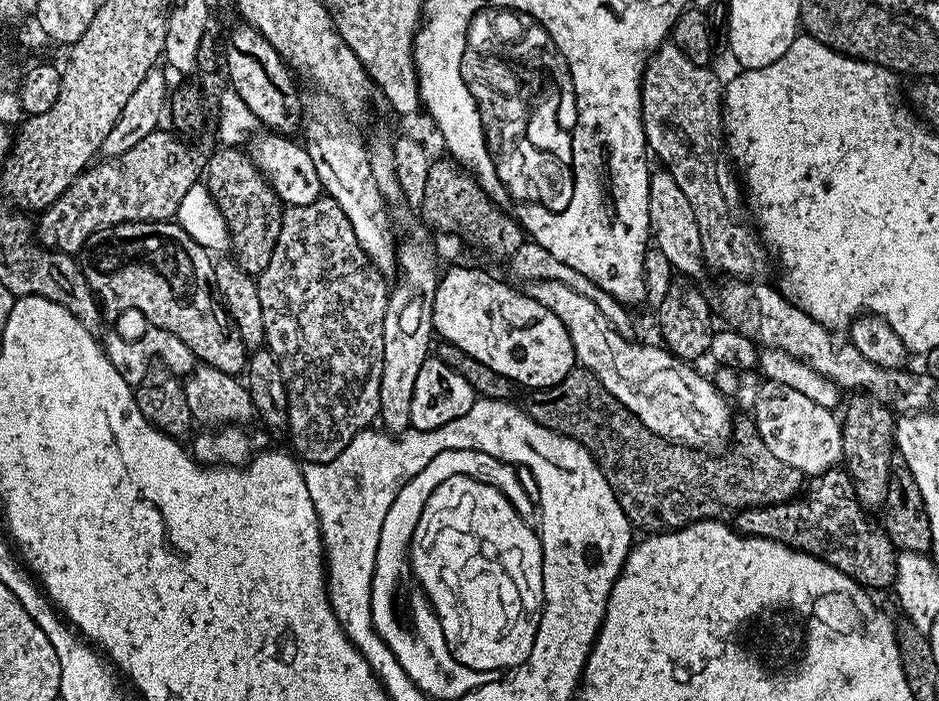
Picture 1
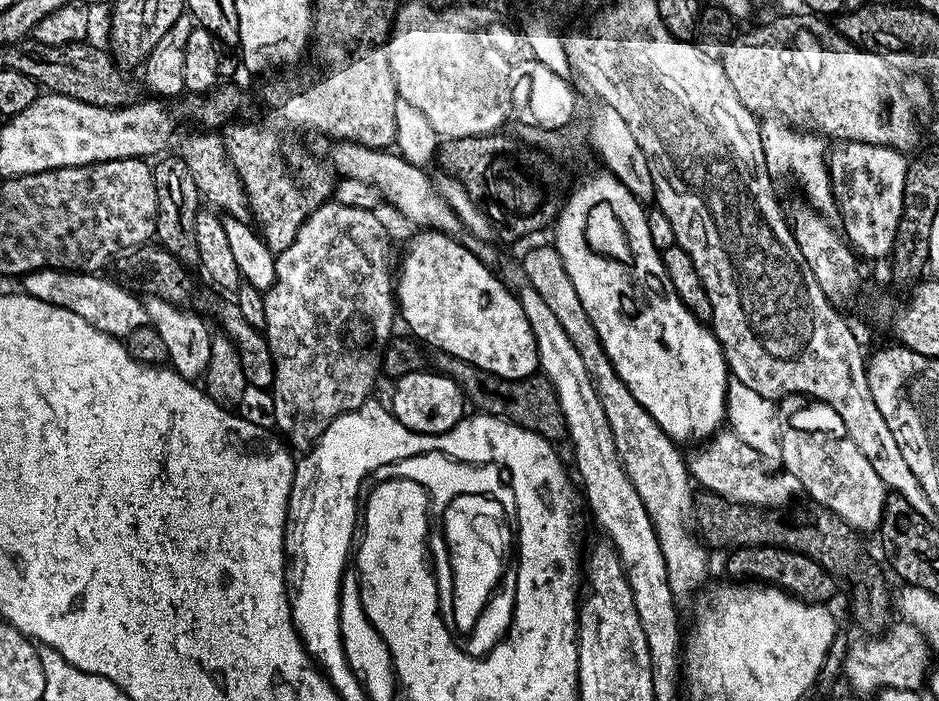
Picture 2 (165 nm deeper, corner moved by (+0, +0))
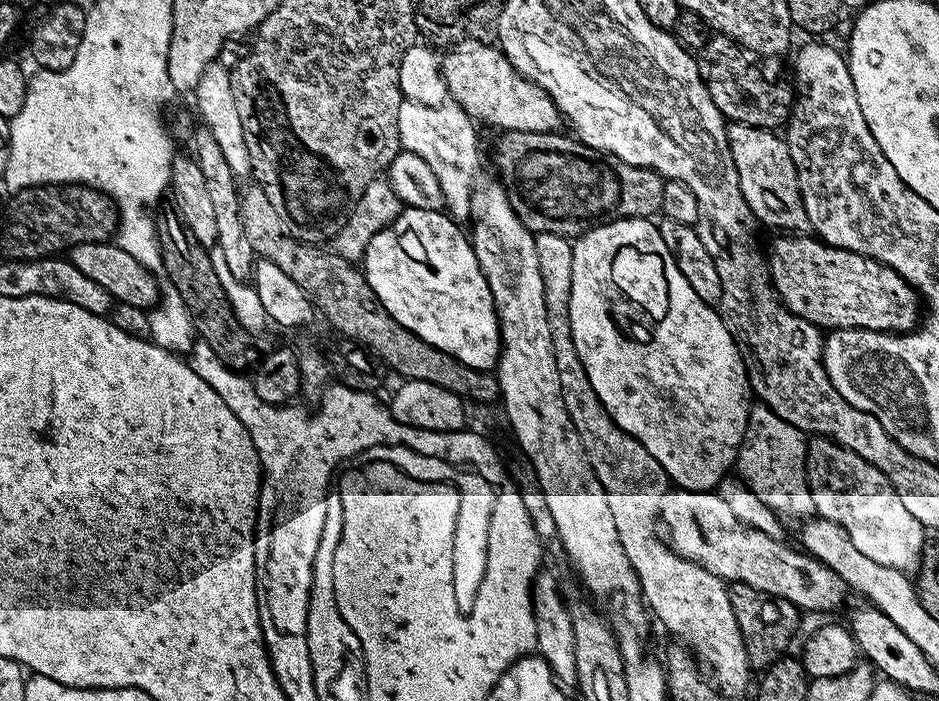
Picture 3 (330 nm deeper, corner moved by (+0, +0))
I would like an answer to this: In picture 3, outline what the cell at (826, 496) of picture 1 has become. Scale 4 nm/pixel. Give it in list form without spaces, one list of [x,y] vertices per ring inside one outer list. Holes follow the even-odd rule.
[[[740,583],[728,584],[730,606],[734,610],[734,618],[738,622],[738,630],[742,634],[742,642],[746,646],[748,663],[753,669],[768,669],[775,660],[789,651],[792,639],[800,628],[801,609],[795,608],[786,598],[778,598],[762,593],[753,586]]]

